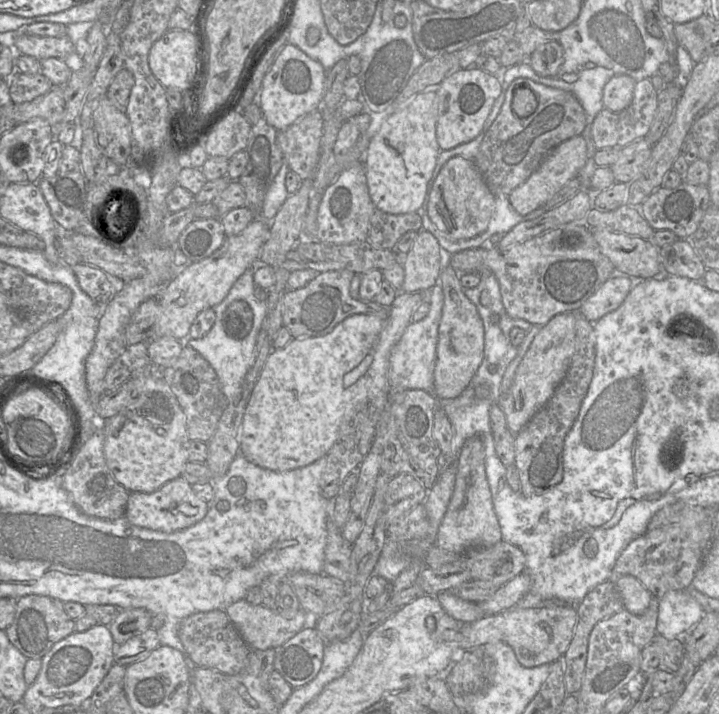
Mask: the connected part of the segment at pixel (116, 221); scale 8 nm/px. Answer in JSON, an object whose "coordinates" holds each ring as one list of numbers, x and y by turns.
{"coordinates":[[115,192,111,196,109,196,110,204,106,208,101,208,98,216,104,215,103,217,100,218,100,221,105,222,105,228,106,232,105,234,115,234,115,238,109,238,111,243,116,244,116,242,120,242,120,237,124,234,134,234,137,226,134,226,134,206,135,203,131,202,131,198,127,198,127,210,126,210,126,215,122,215,122,213,118,213,117,215,115,214,116,209,121,209,122,208,117,208,117,200,118,196,116,196,117,193,120,192]]}

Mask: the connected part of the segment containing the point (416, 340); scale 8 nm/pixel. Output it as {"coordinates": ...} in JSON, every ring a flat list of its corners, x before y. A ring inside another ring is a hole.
{"coordinates":[[436,283,430,291,418,291,424,295,424,300,430,303,430,310,425,318,419,322,411,322,401,339,393,347,388,368,388,389,395,391,404,391,411,389,424,390,434,395,434,369,437,359,438,328,442,317,442,308,444,305,443,289,439,283]]}

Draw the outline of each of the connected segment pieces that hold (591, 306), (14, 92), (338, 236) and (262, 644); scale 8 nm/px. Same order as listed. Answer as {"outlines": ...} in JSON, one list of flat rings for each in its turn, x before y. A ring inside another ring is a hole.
{"outlines":[[[614,274,580,307,578,313,591,323,618,309,635,284,627,275]],[[17,72,10,79,9,100,13,103,29,102,52,87,52,83,42,73,29,75]],[[356,164,340,173,326,188,318,209,317,240,337,245,365,242,375,209,368,191,365,165]],[[245,599,233,602,225,612,253,650,281,646,306,627,311,620,302,609,292,618,286,618,264,605,252,605]]]}

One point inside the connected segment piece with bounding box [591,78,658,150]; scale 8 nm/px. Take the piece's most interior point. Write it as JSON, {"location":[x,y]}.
{"location":[609,129]}

